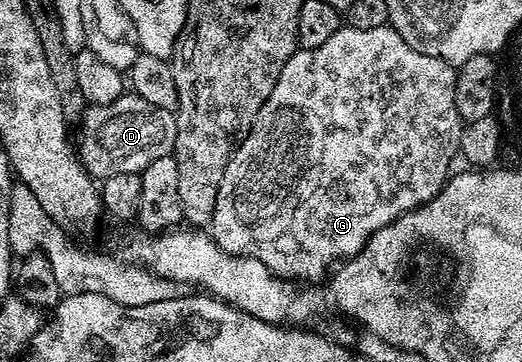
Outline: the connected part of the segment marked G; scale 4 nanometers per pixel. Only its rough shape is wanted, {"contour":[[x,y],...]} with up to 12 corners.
{"contour":[[390,24],[283,67],[211,236],[324,278],[450,180],[457,69]]}

